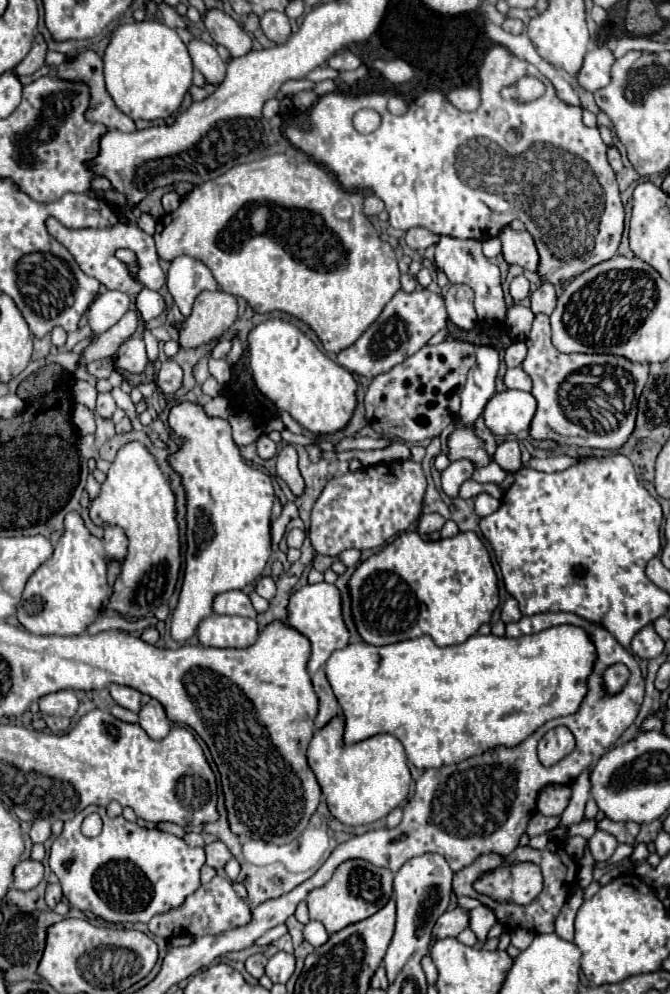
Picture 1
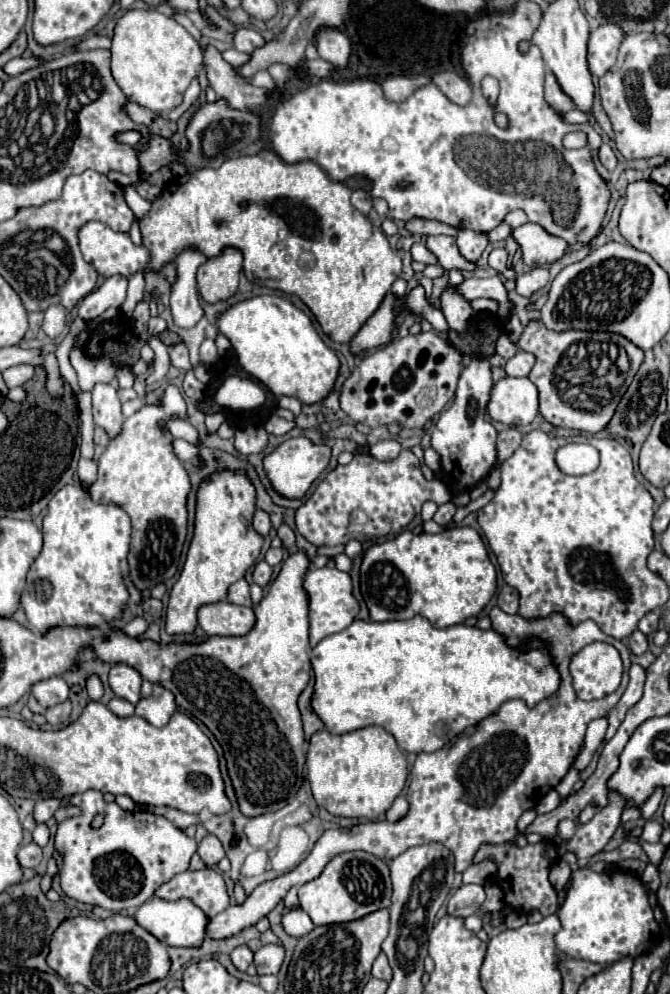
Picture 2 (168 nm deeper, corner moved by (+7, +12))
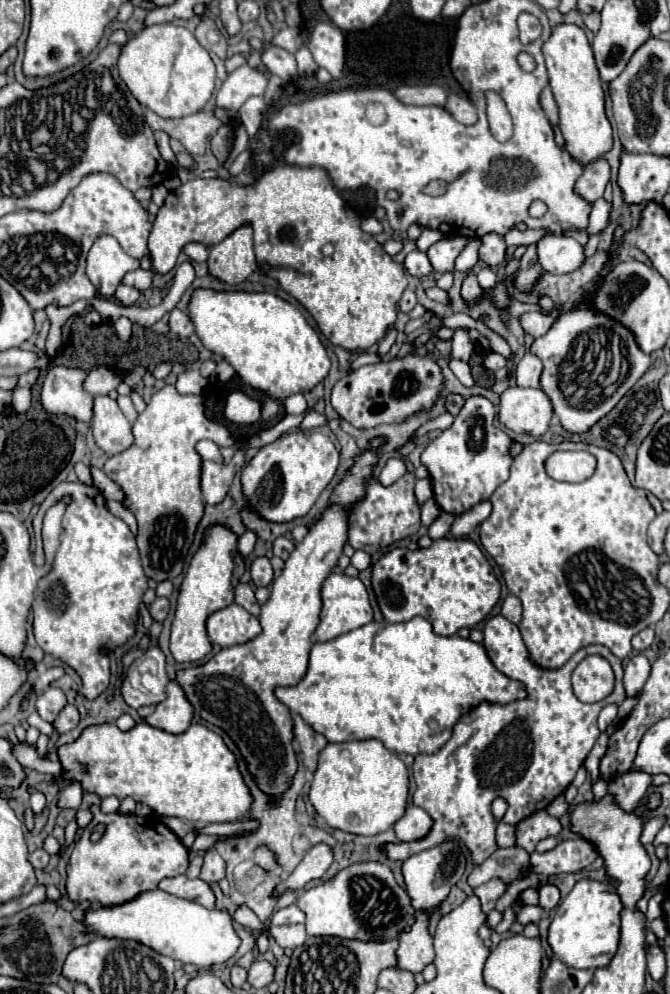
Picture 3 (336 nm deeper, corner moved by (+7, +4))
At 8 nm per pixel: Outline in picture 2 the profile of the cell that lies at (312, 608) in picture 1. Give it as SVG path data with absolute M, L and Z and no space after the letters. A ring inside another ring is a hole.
M321 567L321 569L311 569L305 577L305 591L309 593L309 617L311 617L311 647L315 647L323 637L333 635L349 627L357 613L359 613L359 603L353 595L353 583L351 575L343 573L335 567Z

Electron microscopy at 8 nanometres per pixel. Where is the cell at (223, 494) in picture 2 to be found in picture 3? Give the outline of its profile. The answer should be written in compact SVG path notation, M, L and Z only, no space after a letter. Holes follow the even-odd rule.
M213 523L205 529L205 537L193 555L187 575L177 595L177 609L171 625L171 653L179 663L197 661L211 651L211 641L205 631L205 621L213 611L233 603L235 587L245 573L245 559L237 549L239 537L223 523Z

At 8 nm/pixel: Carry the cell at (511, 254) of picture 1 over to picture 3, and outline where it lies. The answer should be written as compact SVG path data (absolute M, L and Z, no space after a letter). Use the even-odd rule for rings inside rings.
M551 233L537 241L537 257L539 265L547 273L571 273L585 261L583 245L579 245L573 237Z

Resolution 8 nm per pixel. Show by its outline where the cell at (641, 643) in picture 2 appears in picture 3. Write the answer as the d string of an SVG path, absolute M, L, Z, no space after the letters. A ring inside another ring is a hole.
M637 653L629 659L629 663L625 665L625 677L623 677L623 685L627 695L639 695L647 677L649 677L649 667L651 663L647 661L647 657L643 653Z

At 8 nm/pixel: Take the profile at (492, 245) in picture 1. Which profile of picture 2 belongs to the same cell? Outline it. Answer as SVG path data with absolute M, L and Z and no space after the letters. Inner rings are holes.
M501 223L499 227L495 227L491 233L489 233L489 241L491 243L497 243L497 241L503 241L503 239L507 239L507 237L511 237L511 225L507 225L507 223Z

